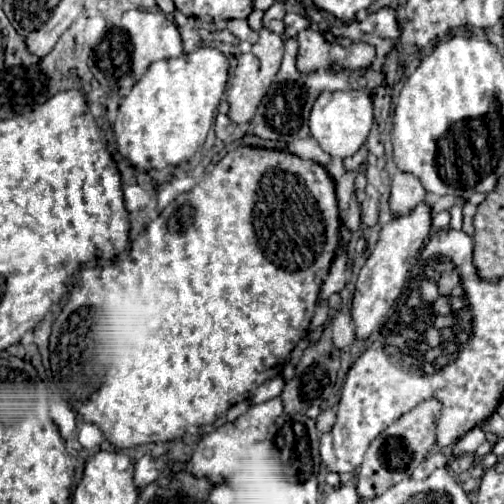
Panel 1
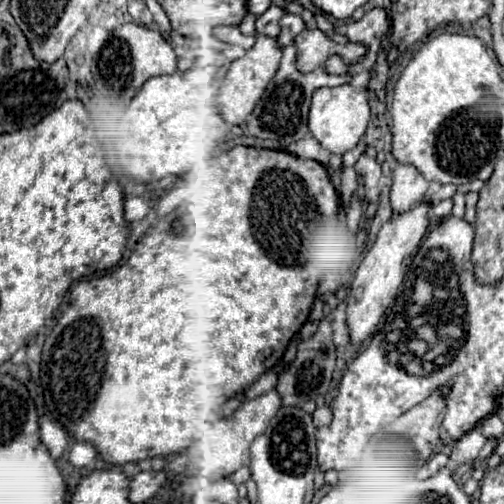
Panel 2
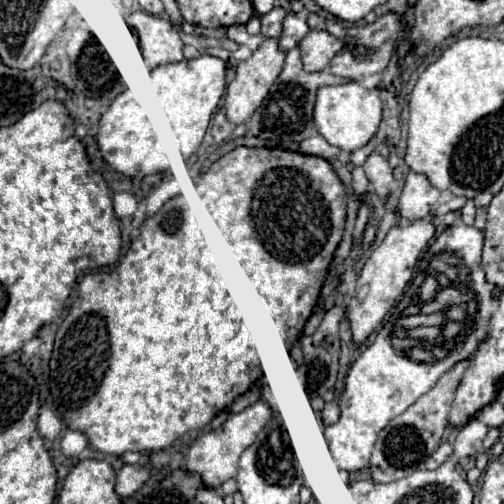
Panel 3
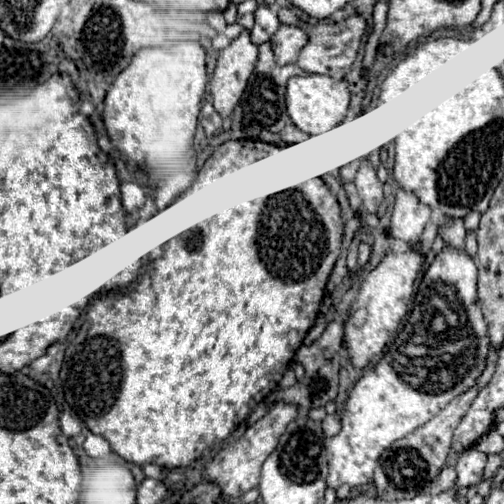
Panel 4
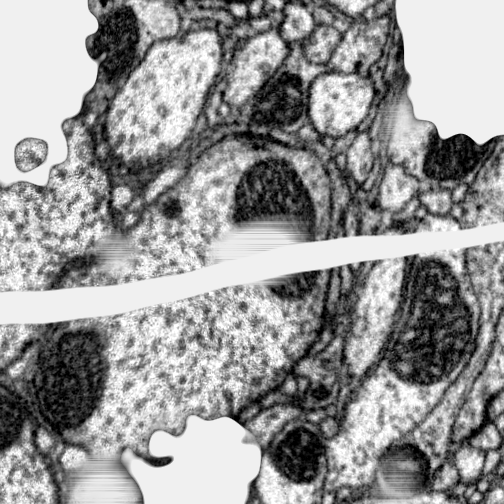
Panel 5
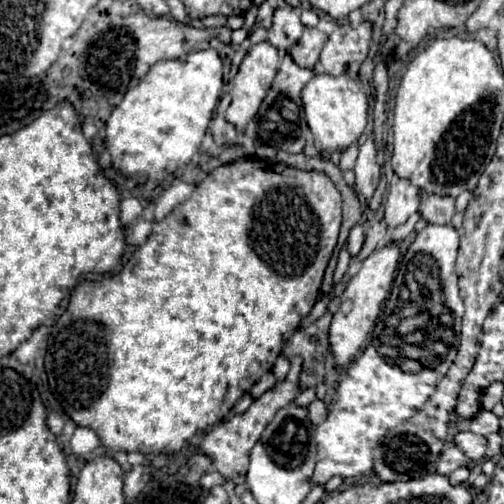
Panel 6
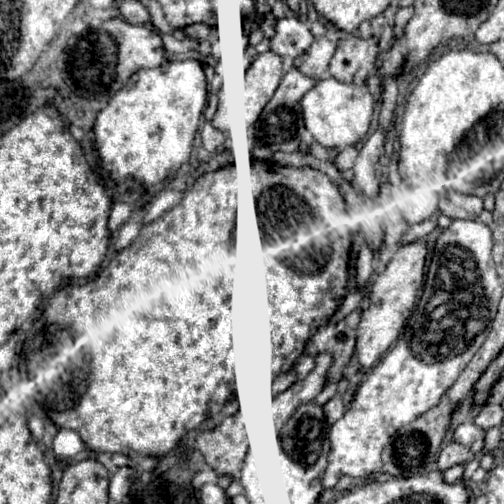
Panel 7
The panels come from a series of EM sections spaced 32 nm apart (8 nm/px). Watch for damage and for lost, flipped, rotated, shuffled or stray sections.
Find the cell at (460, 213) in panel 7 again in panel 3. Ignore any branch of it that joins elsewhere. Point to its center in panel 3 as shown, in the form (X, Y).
(468, 211)

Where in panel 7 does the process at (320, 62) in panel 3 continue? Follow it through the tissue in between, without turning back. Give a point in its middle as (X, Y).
(314, 63)

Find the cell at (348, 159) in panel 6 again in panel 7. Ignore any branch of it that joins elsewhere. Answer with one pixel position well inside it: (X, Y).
(345, 161)

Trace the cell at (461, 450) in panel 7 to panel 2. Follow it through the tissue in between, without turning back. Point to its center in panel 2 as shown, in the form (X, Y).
(437, 464)

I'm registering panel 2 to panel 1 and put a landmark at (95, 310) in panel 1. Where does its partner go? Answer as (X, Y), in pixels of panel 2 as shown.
(90, 320)

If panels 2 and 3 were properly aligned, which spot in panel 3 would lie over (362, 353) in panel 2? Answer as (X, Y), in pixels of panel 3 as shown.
(367, 345)

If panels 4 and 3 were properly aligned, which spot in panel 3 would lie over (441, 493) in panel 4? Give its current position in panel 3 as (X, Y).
(440, 466)

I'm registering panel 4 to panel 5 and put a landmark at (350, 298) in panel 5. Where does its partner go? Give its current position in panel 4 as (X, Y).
(352, 289)

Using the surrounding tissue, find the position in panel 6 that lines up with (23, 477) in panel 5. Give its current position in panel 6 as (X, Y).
(37, 456)

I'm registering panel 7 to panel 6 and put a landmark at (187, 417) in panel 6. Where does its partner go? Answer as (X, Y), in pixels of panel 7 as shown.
(174, 417)

